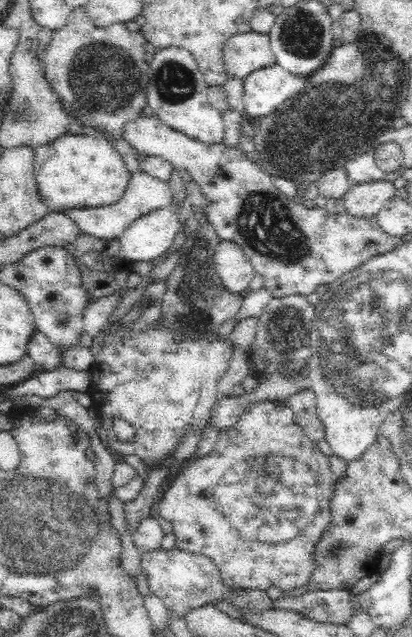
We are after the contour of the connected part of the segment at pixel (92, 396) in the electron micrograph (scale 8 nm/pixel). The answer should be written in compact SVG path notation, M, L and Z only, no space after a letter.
M122 318L104 327L94 338L91 347L93 364L90 372L94 376L87 394L88 405L101 417L102 428L110 438L114 437L113 419L122 417L135 429L133 442L120 443L110 439L109 451L120 455L135 455L148 466L157 465L176 447L177 433L188 425L200 425L210 419L212 407L218 401L217 383L228 371L234 347L219 338L203 338L198 341L182 340L176 331L152 325L135 331L131 324L123 325Z

